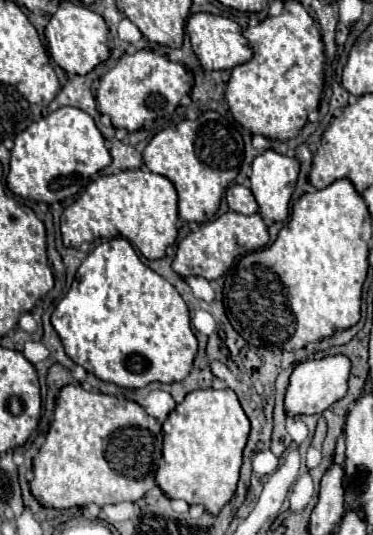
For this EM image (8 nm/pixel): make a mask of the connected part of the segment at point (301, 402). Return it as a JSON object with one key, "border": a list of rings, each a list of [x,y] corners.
{"border":[[[327,356],[321,360],[299,362],[289,378],[289,386],[285,392],[285,414],[287,416],[321,414],[333,402],[341,400],[347,392],[349,368],[351,368],[351,362],[347,360],[347,356]]]}

